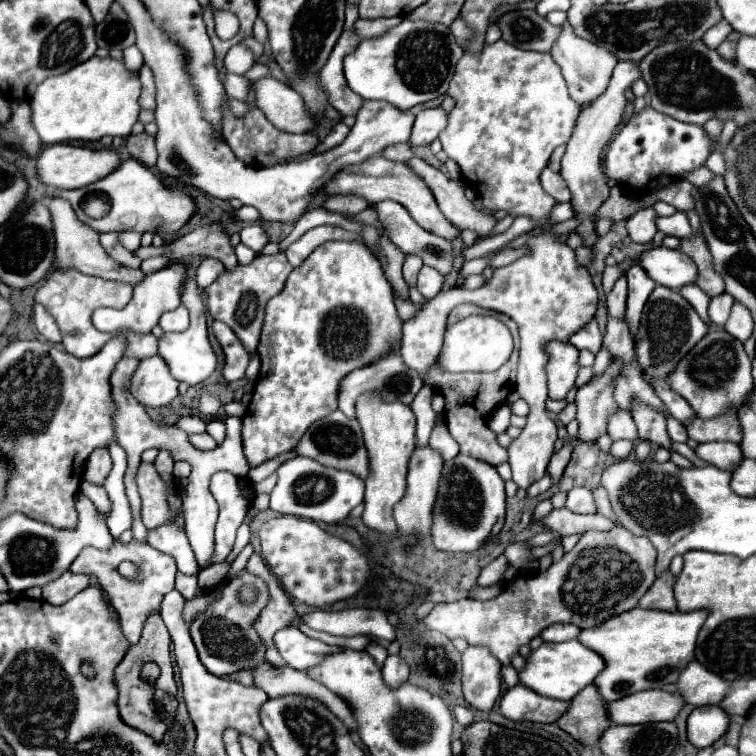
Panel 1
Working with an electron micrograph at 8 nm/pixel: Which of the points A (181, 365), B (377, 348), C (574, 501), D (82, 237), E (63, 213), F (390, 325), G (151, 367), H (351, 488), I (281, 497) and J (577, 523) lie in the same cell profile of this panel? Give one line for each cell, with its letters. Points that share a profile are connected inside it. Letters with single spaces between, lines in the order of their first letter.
A
B F
C
D E
G
H I
J

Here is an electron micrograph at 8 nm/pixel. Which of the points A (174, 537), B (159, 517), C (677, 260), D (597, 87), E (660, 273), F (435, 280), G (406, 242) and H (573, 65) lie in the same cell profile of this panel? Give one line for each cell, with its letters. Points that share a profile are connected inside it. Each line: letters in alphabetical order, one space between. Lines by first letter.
A
B
C E
D H
F
G

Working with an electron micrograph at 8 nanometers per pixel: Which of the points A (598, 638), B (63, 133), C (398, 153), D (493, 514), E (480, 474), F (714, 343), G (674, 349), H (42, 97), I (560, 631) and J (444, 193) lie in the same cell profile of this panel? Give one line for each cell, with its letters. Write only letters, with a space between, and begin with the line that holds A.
A
B H
C
D E
F
G
I
J

